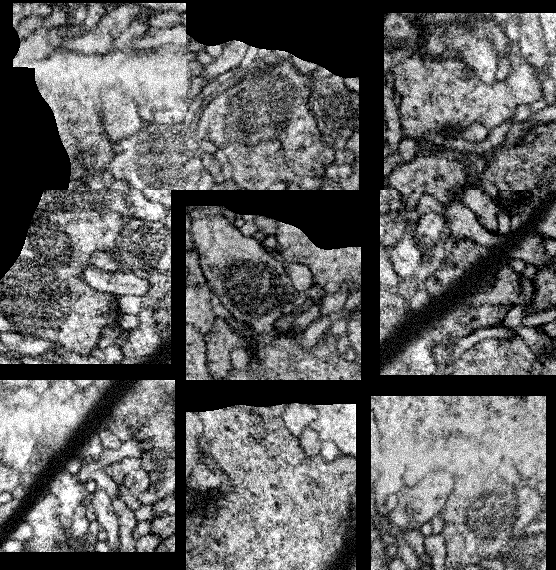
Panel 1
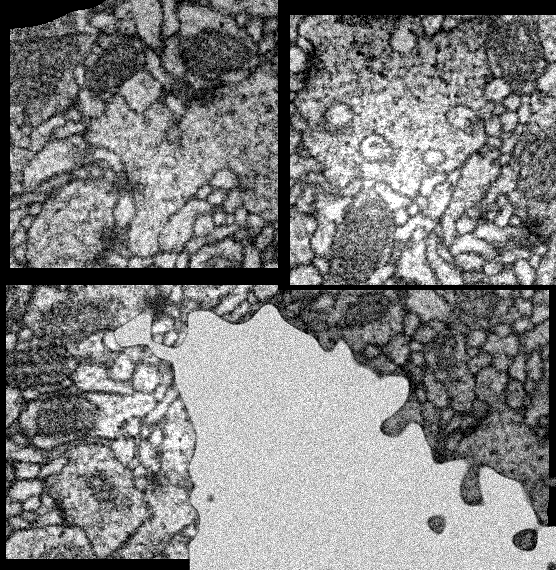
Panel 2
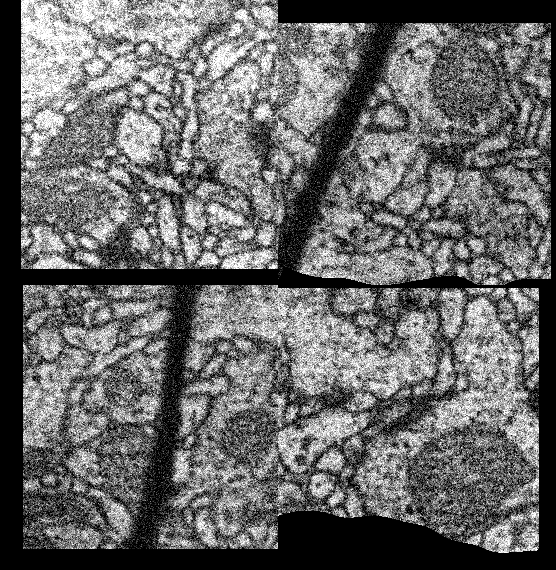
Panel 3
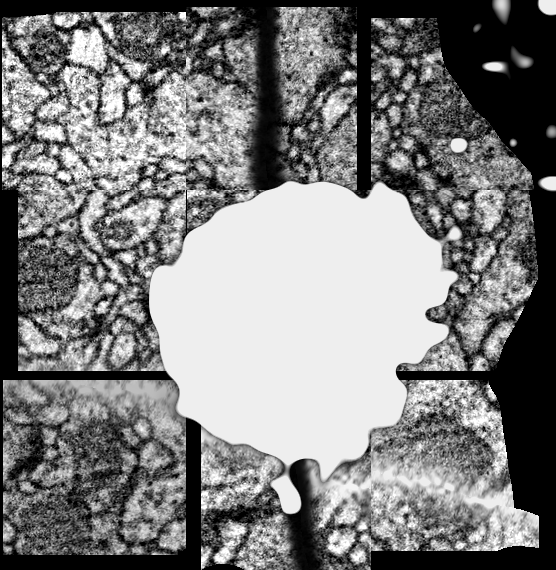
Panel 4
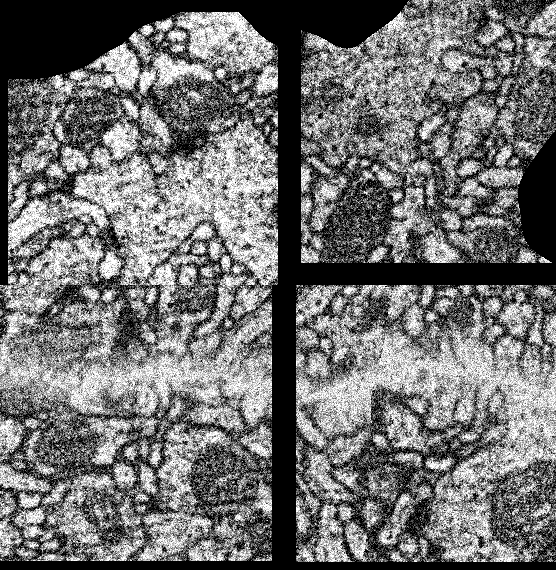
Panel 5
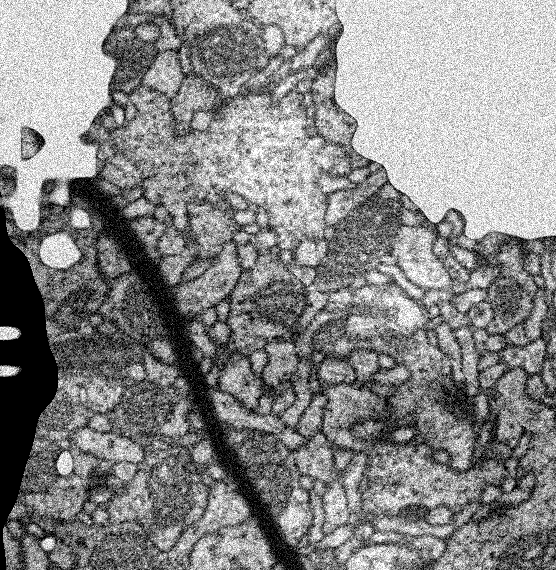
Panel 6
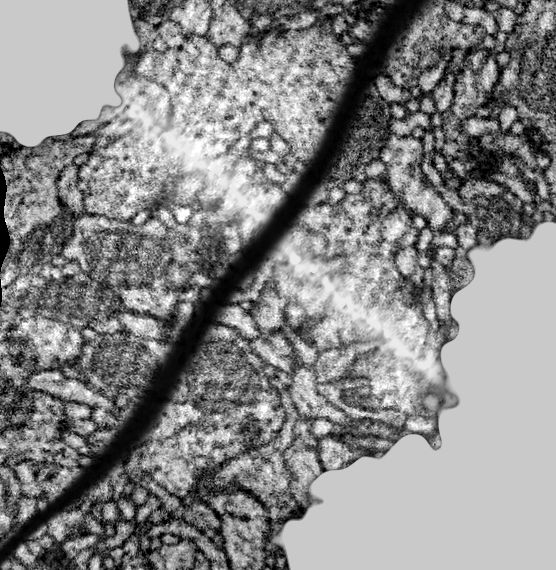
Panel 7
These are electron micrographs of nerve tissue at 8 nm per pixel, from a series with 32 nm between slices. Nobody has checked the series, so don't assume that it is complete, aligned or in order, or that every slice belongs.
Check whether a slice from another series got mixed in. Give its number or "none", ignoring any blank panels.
none

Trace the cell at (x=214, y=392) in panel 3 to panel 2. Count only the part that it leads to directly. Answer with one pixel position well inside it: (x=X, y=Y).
(x=204, y=226)

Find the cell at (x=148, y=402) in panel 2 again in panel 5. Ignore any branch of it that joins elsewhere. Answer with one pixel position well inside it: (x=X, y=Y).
(x=67, y=442)

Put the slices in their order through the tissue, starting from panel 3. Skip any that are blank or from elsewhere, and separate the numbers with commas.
3, 4, 1, 6, 7, 5, 2

